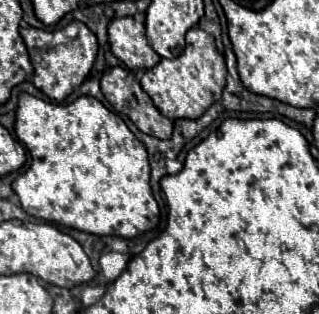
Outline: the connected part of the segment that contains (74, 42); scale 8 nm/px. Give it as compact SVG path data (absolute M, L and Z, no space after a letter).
M71 21L67 27L55 29L55 31L43 31L43 29L35 29L31 25L23 25L21 37L27 45L31 63L35 67L33 85L37 89L41 89L49 99L63 101L75 87L79 87L85 81L85 77L89 75L89 71L95 63L97 37L81 21Z

